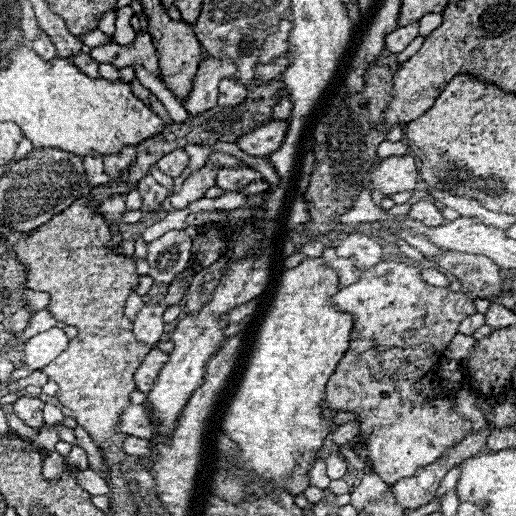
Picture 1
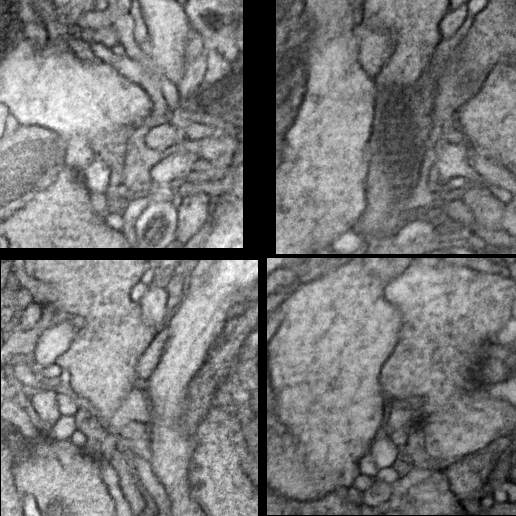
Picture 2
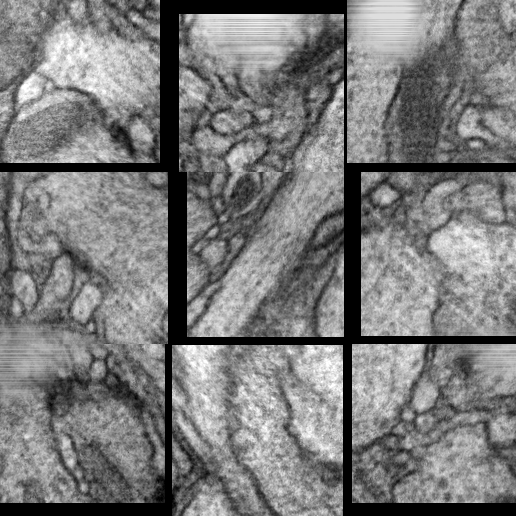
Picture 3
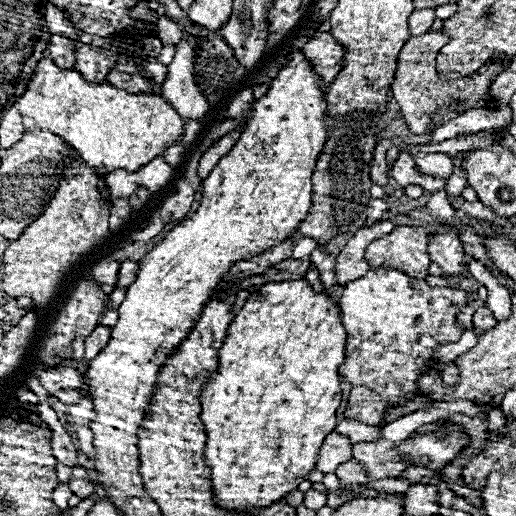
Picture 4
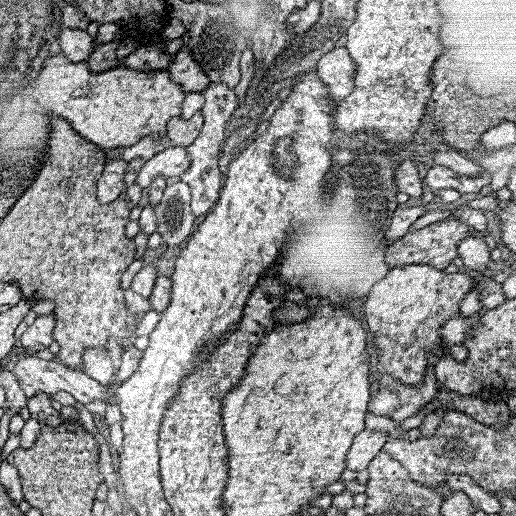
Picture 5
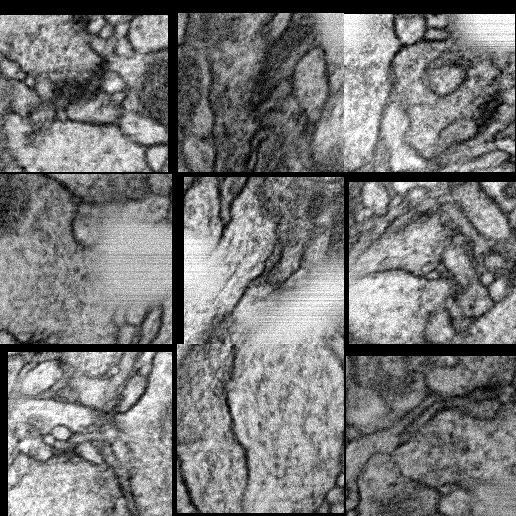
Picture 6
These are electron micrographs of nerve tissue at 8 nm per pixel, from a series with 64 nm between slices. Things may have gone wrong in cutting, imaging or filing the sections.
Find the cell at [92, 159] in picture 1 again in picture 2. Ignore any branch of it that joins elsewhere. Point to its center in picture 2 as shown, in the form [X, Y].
[79, 155]

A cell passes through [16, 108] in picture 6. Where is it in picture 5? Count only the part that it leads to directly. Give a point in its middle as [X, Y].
[77, 44]

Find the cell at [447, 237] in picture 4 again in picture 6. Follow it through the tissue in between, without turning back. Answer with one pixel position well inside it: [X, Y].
[474, 298]

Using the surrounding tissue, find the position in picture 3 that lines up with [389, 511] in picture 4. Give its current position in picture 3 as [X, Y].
[473, 443]

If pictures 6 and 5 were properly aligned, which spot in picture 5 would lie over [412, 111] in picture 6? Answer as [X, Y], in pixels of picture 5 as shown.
[455, 112]

